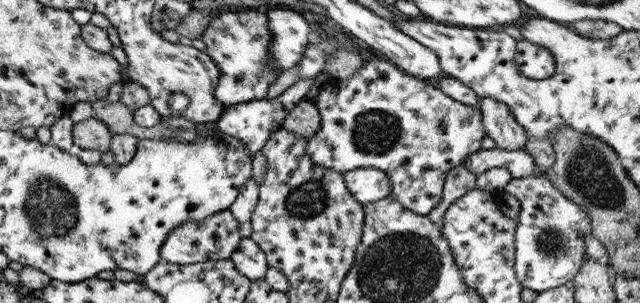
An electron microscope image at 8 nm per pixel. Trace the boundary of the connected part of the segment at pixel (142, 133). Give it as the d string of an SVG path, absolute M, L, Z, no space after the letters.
M107 97L91 102L93 117L100 120L113 134L130 134L139 140L156 139L167 135L167 129L162 124L152 127L140 127L133 120L131 109L119 100L111 101Z

